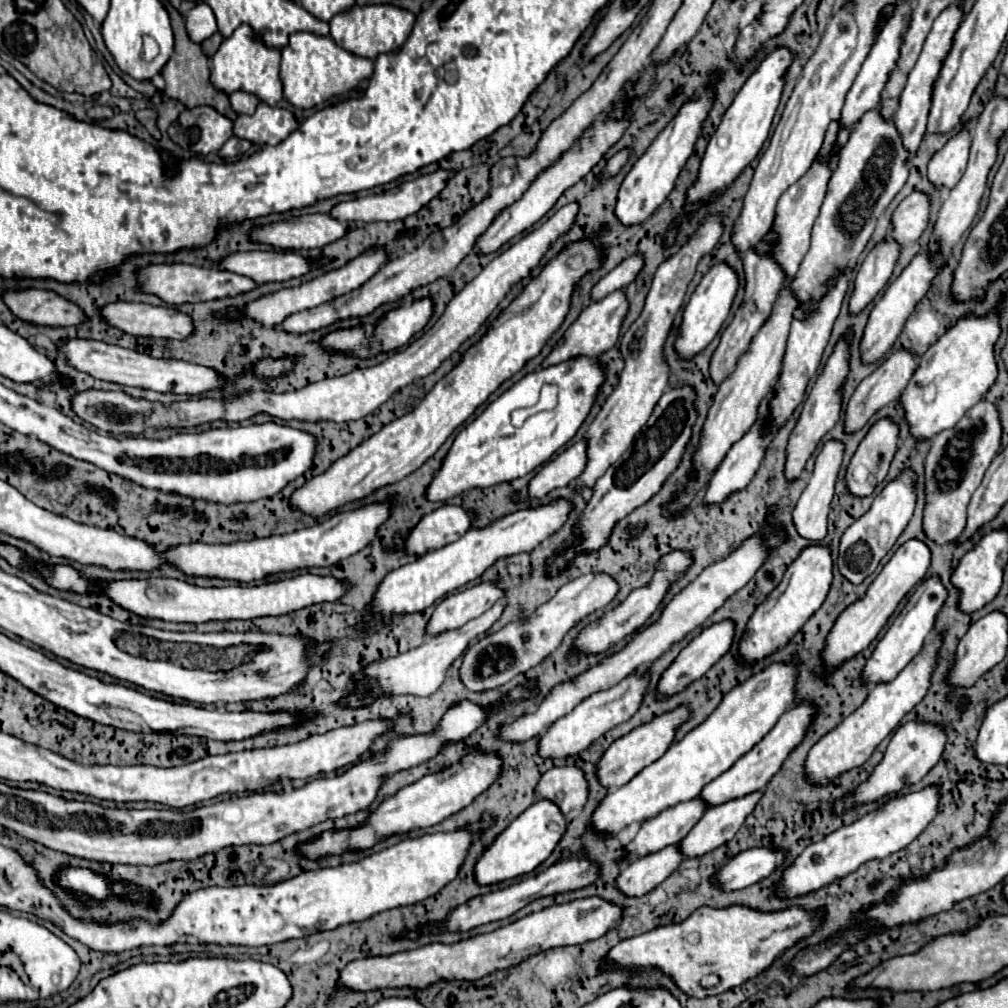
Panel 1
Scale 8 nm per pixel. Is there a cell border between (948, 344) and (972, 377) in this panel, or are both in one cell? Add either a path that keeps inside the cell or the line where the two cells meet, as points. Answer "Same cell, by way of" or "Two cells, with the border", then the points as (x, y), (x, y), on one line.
Same cell, by way of (959, 362)

